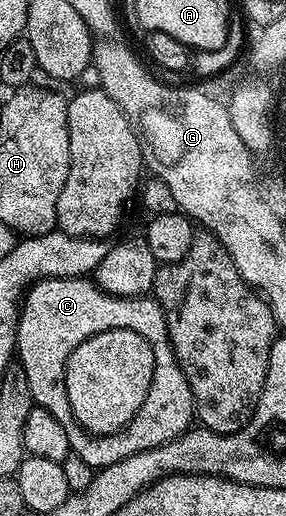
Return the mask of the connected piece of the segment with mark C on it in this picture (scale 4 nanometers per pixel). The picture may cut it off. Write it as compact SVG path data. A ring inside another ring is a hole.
M90 278L40 280L30 285L20 305L16 358L24 374L28 374L28 390L32 390L35 405L48 410L48 414L52 414L52 418L64 426L64 434L68 434L68 442L73 446L72 451L95 470L106 468L112 462L120 462L120 458L128 458L147 447L150 427L162 427L163 437L170 438L176 430L185 429L191 423L190 387L170 349L166 315L153 298L112 296L103 292ZM104 330L136 330L140 338L150 343L154 355L154 381L148 398L144 398L144 406L121 432L105 437L104 442L98 438L86 438L83 444L78 444L78 420L72 414L66 393L66 363L80 342Z

